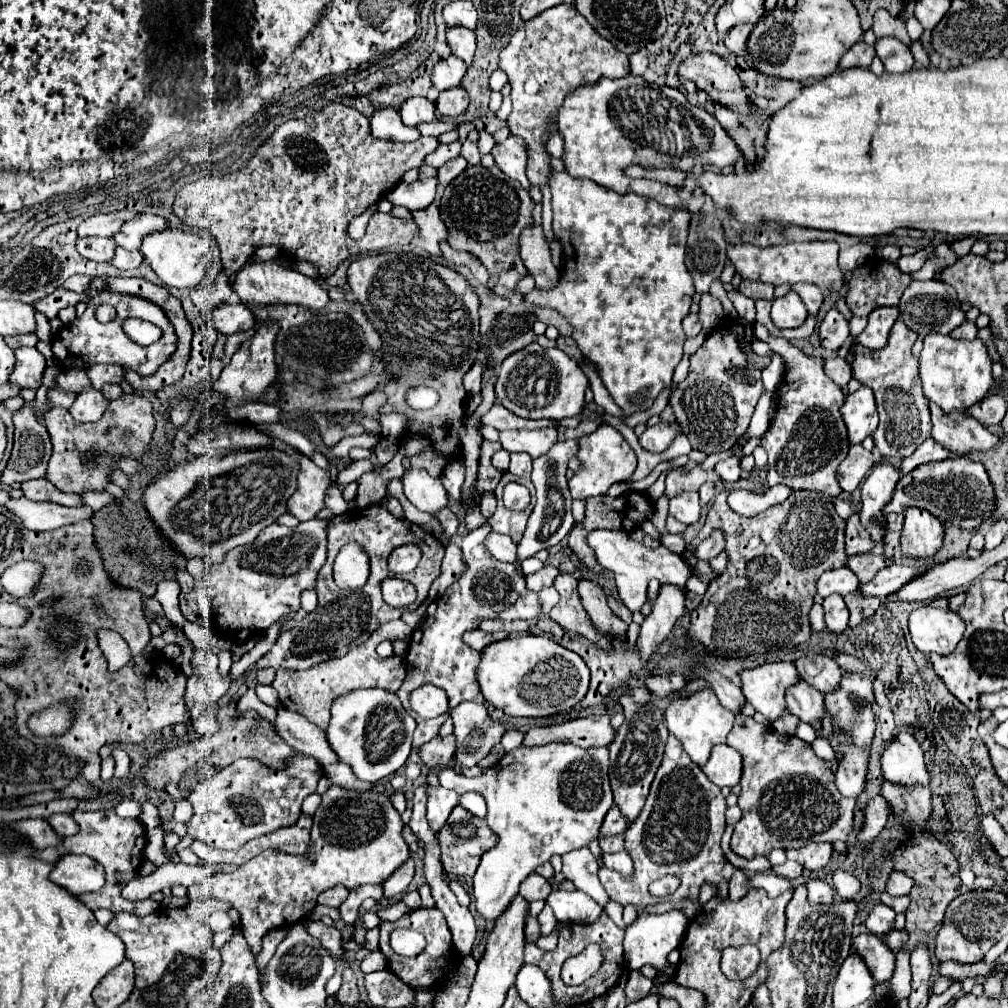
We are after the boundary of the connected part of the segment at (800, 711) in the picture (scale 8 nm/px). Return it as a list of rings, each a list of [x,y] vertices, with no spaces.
[[[798,682],[798,686],[792,686],[786,692],[786,704],[788,704],[788,712],[798,716],[802,722],[812,724],[814,720],[822,722],[824,716],[828,714],[826,710],[826,702],[824,696],[818,694],[818,690],[814,690],[808,682]]]

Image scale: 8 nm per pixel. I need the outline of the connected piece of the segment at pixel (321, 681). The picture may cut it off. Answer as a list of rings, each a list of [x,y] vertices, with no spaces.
[[[394,620],[378,626],[374,634],[368,638],[366,644],[350,650],[344,658],[334,658],[320,662],[308,670],[278,670],[276,680],[272,686],[280,696],[280,704],[288,710],[294,710],[306,716],[310,722],[320,726],[322,730],[328,728],[330,722],[330,706],[336,698],[358,690],[358,688],[382,688],[388,692],[396,692],[406,676],[406,660],[404,658],[380,658],[376,656],[376,646],[382,640],[390,638],[406,638],[412,634],[412,628],[404,620]]]

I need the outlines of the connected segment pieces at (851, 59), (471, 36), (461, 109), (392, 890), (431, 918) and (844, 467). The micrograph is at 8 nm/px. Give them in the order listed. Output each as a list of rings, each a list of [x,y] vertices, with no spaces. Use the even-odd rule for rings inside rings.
[[[856,42],[840,60],[840,70],[848,70],[848,68],[870,68],[874,58],[874,48],[868,46],[866,42]]]
[[[448,28],[446,36],[448,36],[452,54],[464,60],[466,66],[470,66],[474,60],[474,52],[476,52],[476,34],[466,28]]]
[[[454,88],[454,90],[444,90],[440,92],[438,100],[436,100],[436,108],[442,116],[446,118],[454,118],[466,112],[468,108],[468,94],[464,88]]]
[[[410,858],[402,868],[398,868],[398,870],[382,884],[382,888],[384,888],[384,898],[386,898],[386,900],[398,898],[398,896],[408,888],[412,876],[414,876],[414,860]]]
[[[418,908],[418,910],[412,910],[410,914],[406,914],[404,918],[396,920],[396,922],[382,922],[378,928],[380,928],[380,950],[382,950],[384,956],[388,958],[390,970],[392,970],[394,974],[398,974],[408,986],[412,986],[412,988],[424,988],[424,986],[438,988],[438,986],[442,984],[442,978],[446,978],[446,974],[450,974],[450,970],[454,970],[454,962],[458,960],[458,954],[456,954],[454,948],[452,948],[450,930],[448,930],[446,918],[444,918],[444,914],[442,914],[438,908]],[[396,928],[410,928],[410,930],[422,932],[424,938],[426,938],[426,948],[424,948],[418,956],[414,956],[414,958],[396,954],[396,952],[390,948],[390,934],[392,934]],[[446,956],[450,956],[452,962],[446,962],[446,960],[444,960]]]
[[[862,444],[850,446],[848,456],[838,466],[838,482],[840,482],[840,488],[846,490],[846,492],[856,490],[858,484],[864,480],[864,476],[870,472],[872,466],[874,466],[872,452],[864,450]]]

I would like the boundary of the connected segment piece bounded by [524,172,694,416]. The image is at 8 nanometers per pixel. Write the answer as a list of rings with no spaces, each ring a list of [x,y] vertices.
[[[554,172],[550,190],[554,212],[552,228],[564,252],[564,270],[560,284],[552,292],[542,294],[532,290],[524,298],[532,304],[558,310],[572,324],[572,338],[582,354],[598,366],[604,386],[622,408],[624,416],[648,410],[660,392],[672,384],[674,368],[682,360],[686,336],[680,322],[688,314],[694,296],[692,278],[684,264],[686,234],[692,214],[634,192],[620,196],[602,190],[602,186],[586,178],[572,178],[568,172]]]

